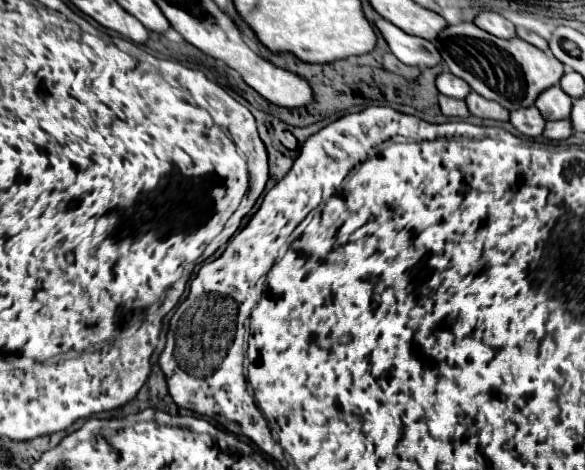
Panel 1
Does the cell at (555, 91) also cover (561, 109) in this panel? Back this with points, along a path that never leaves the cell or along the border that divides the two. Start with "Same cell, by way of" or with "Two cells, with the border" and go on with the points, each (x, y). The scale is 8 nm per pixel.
Same cell, by way of (561, 100)

